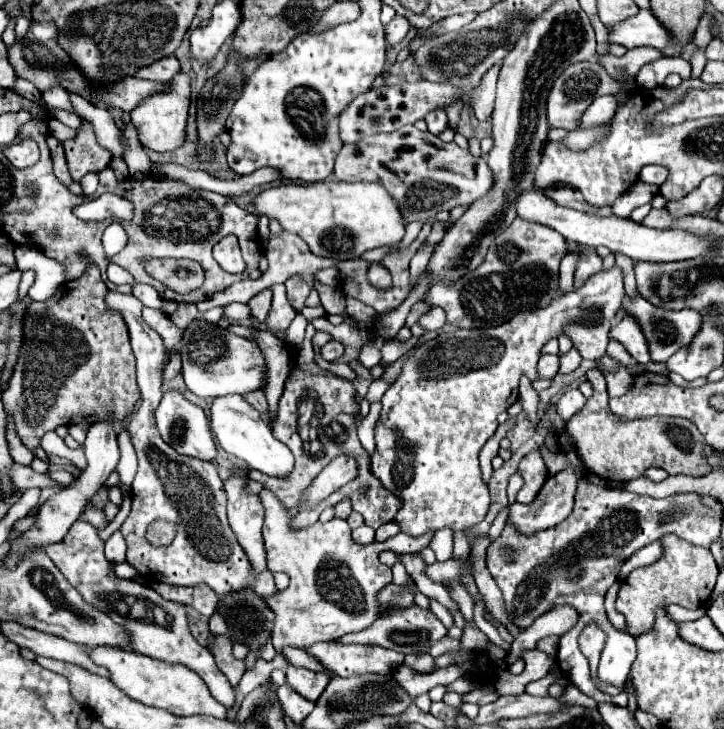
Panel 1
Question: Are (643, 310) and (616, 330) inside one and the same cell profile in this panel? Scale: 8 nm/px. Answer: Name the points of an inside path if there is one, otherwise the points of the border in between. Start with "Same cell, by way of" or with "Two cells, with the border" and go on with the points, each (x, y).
Two cells, with the border (627, 314), (634, 315), (639, 320), (639, 323), (643, 328), (643, 333), (646, 335), (647, 343), (650, 347), (652, 361)

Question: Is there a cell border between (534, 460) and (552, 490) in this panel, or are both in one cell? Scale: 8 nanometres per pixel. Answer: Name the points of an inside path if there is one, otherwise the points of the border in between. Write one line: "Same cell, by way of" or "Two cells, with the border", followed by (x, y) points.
Two cells, with the border (517, 502), (524, 505), (532, 503), (533, 499), (539, 495), (539, 491), (541, 491), (541, 487), (545, 484), (548, 476)

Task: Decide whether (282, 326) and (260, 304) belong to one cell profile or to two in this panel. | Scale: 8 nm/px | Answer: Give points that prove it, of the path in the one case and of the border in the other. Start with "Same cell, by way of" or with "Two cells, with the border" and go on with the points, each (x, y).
Two cells, with the border (264, 322), (266, 321), (268, 312), (271, 311), (271, 305), (273, 300), (273, 293), (271, 288)

